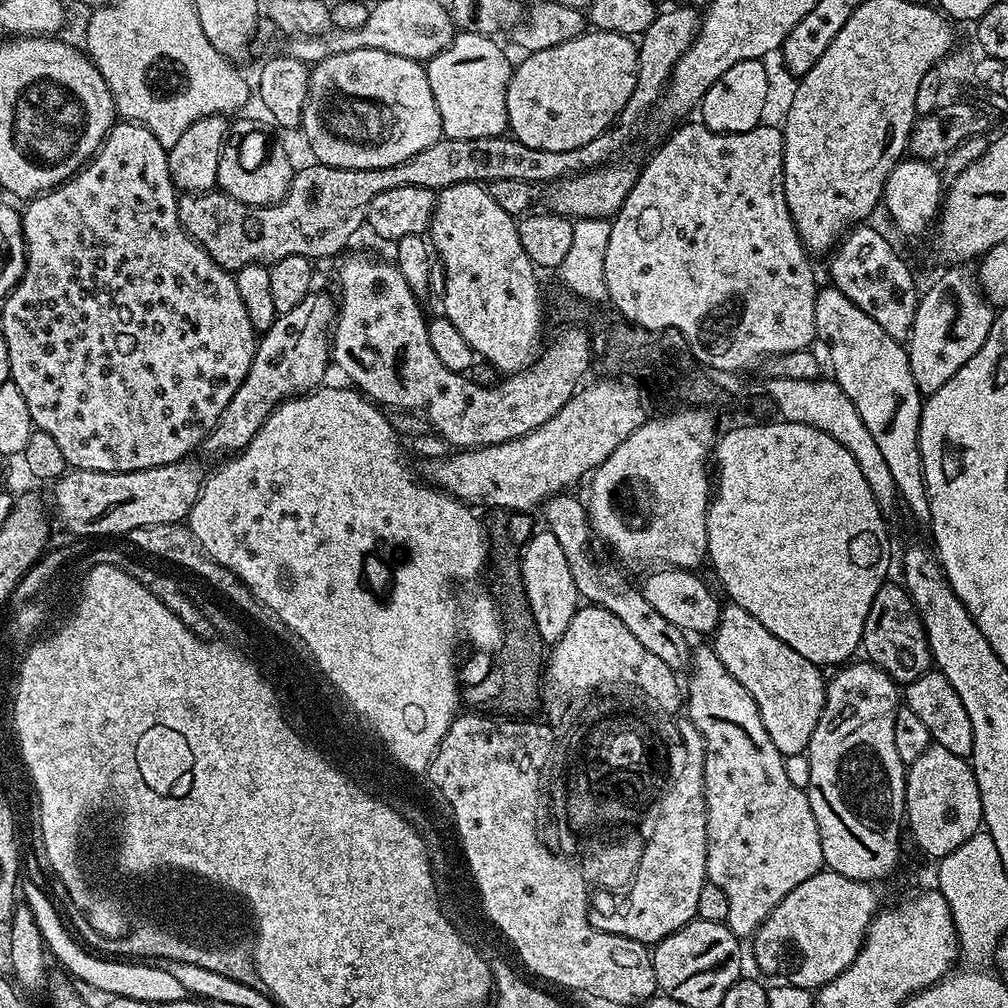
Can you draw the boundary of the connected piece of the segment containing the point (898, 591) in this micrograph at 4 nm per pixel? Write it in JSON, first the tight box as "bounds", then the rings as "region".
{"bounds":[862,582,933,686],"region":[[[886,582],[874,594],[874,602],[870,602],[870,614],[866,614],[866,626],[862,641],[862,652],[867,659],[876,664],[886,675],[895,680],[897,685],[907,686],[915,682],[919,676],[924,676],[933,667],[932,651],[928,649],[928,639],[924,633],[924,622],[920,618],[920,611],[914,606],[911,594],[903,583]]]}

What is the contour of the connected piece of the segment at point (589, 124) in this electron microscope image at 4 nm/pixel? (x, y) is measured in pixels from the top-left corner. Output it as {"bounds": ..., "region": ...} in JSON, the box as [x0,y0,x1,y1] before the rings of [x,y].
{"bounds":[506,30,637,150],"region":[[[586,30],[582,35],[570,38],[570,42],[562,42],[562,46],[550,46],[550,50],[527,53],[523,57],[525,60],[513,67],[510,86],[506,90],[506,114],[508,115],[508,132],[511,139],[522,142],[522,146],[534,146],[534,150],[574,150],[586,146],[586,142],[594,142],[594,138],[598,138],[598,134],[602,134],[615,124],[618,114],[626,106],[630,94],[634,94],[637,51],[637,45],[627,36]]]}

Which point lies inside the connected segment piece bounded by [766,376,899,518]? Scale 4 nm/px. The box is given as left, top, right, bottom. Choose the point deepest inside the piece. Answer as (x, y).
(821, 403)

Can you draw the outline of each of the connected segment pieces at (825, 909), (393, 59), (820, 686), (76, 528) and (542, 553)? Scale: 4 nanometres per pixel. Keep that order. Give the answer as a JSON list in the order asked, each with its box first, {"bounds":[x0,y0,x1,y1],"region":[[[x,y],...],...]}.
[{"bounds":[751,870,881,990],"region":[[[821,870],[814,878],[806,878],[802,886],[794,886],[778,906],[762,922],[755,936],[751,937],[752,956],[756,964],[768,976],[777,976],[776,980],[785,985],[793,984],[799,988],[818,990],[822,985],[829,984],[842,970],[846,970],[860,953],[860,947],[881,907],[880,900],[871,883],[866,880],[846,878],[831,870]]]},{"bounds":[303,48,442,168],"region":[[[363,48],[350,50],[350,54],[334,54],[309,71],[303,132],[309,150],[321,164],[335,168],[381,168],[406,162],[406,158],[422,154],[426,146],[434,146],[442,139],[442,118],[421,61],[398,58],[398,54],[386,54],[386,50]]]},{"bounds":[710,602,826,755],"region":[[[731,602],[721,607],[720,621],[711,640],[710,647],[718,654],[718,662],[722,662],[722,666],[746,686],[750,698],[754,698],[762,714],[762,726],[766,726],[766,734],[770,734],[770,742],[778,746],[780,755],[801,755],[824,709],[826,676],[820,673],[823,672],[821,665],[802,658],[798,650],[790,650],[790,646],[774,638],[754,614]]]},{"bounds":[51,458,206,536],"region":[[[196,458],[133,472],[95,472],[77,468],[55,481],[51,507],[55,519],[57,516],[76,536],[120,536],[146,526],[187,521],[205,479],[206,471]]]},{"bounds":[520,531,578,646],"region":[[[537,531],[528,539],[520,557],[520,577],[534,622],[538,622],[538,634],[542,634],[545,645],[551,646],[562,638],[562,634],[566,634],[566,626],[570,626],[570,618],[574,618],[578,607],[574,578],[570,575],[566,554],[562,554],[562,546],[552,532]]]}]

